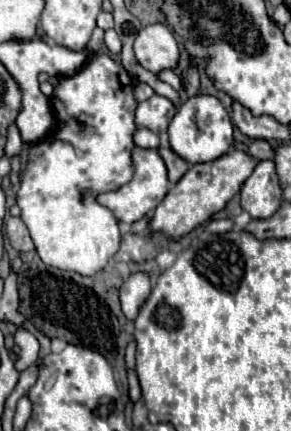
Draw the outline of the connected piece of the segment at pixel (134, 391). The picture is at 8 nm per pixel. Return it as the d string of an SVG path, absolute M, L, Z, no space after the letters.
M129 370L127 376L129 376L129 396L131 396L133 402L137 402L141 398L141 388L139 388L137 374L135 374L135 370Z

